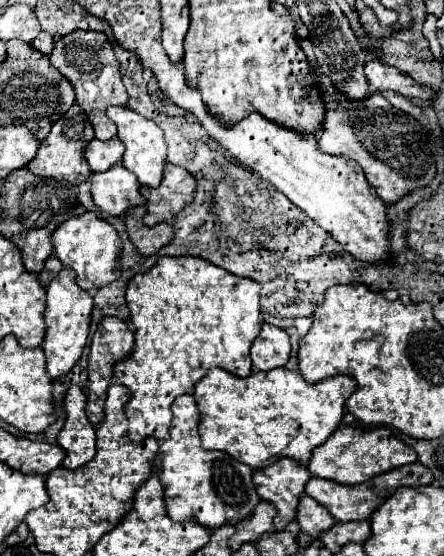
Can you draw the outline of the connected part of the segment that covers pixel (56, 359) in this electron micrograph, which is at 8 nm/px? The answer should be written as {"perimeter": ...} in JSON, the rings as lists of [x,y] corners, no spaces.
{"perimeter":[[[62,269],[46,287],[46,311],[44,311],[44,323],[46,323],[46,337],[42,343],[44,355],[46,355],[46,369],[48,375],[58,379],[66,375],[74,363],[80,359],[82,349],[88,339],[90,329],[90,315],[92,315],[94,301],[92,297],[76,289],[76,277],[70,269]]]}

